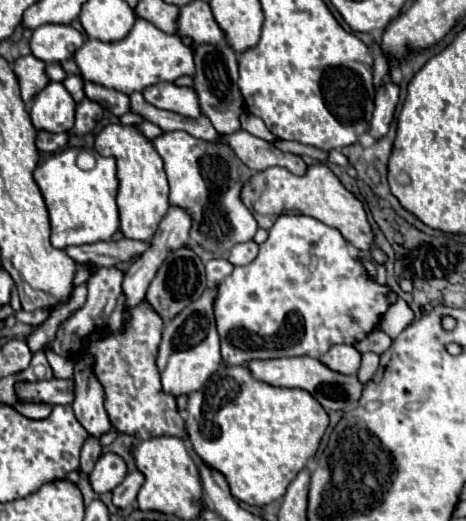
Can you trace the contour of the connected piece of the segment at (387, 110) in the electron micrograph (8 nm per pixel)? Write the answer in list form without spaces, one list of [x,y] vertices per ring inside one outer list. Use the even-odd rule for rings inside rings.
[[[389,82],[389,84],[379,88],[377,98],[375,98],[373,118],[369,122],[369,134],[373,138],[383,138],[387,134],[389,124],[393,120],[393,112],[395,112],[397,100],[399,100],[399,86]]]

